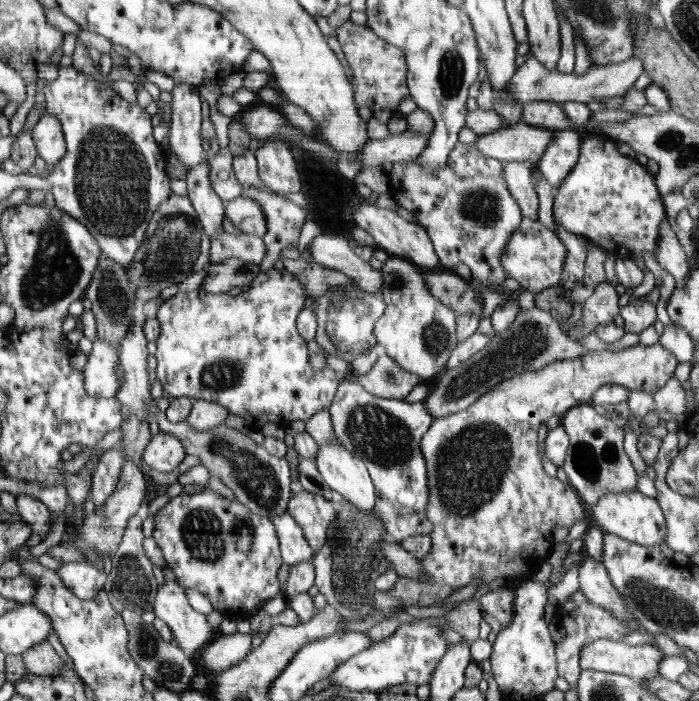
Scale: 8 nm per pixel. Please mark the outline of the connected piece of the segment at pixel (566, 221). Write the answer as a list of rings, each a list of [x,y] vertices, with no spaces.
[[[582,134],[580,158],[553,194],[553,217],[567,231],[584,235],[616,259],[642,260],[642,252],[656,254],[661,225],[666,219],[660,190],[636,157],[622,154],[610,136]]]

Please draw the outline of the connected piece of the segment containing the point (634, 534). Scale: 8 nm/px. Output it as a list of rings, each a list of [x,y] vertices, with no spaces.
[[[625,491],[608,494],[591,508],[594,520],[605,533],[616,535],[640,546],[657,546],[665,542],[668,521],[664,510],[653,497],[645,496],[638,491]]]

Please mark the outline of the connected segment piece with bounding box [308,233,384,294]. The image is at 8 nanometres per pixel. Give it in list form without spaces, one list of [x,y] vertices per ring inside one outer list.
[[[319,234],[308,244],[314,263],[321,264],[350,276],[364,292],[379,294],[384,286],[382,271],[374,269],[350,248],[347,235]]]

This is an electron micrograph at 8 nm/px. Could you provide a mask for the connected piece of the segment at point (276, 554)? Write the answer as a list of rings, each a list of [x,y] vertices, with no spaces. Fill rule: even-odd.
[[[204,490],[198,492],[198,494],[186,494],[181,493],[180,496],[171,498],[164,507],[162,507],[158,512],[156,512],[154,517],[155,529],[153,535],[151,536],[156,541],[156,544],[160,547],[160,550],[163,552],[164,560],[167,562],[167,566],[173,570],[174,576],[176,576],[176,581],[183,589],[194,588],[198,592],[202,592],[208,600],[210,600],[214,610],[218,610],[225,615],[238,615],[240,616],[240,610],[242,610],[242,616],[244,616],[244,610],[252,610],[254,606],[258,606],[260,602],[264,600],[270,600],[278,594],[280,590],[280,582],[278,582],[278,568],[282,566],[282,556],[281,550],[278,550],[278,537],[277,526],[274,524],[270,518],[263,518],[257,514],[252,513],[249,508],[246,508],[246,505],[240,503],[238,500],[236,502],[230,502],[226,498],[216,494],[212,490]],[[240,534],[250,534],[252,536],[252,541],[250,545],[250,550],[247,553],[240,552],[236,547],[237,536]]]

